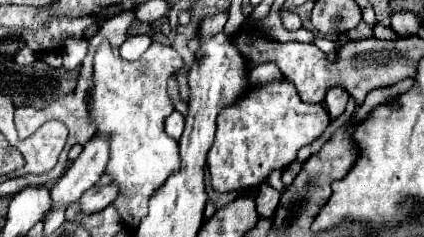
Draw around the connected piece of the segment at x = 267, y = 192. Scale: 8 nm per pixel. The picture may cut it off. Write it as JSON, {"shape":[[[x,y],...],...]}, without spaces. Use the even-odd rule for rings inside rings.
{"shape":[[[263,183],[259,187],[259,191],[257,191],[257,197],[255,197],[259,217],[271,219],[273,213],[275,213],[275,209],[277,209],[277,205],[279,205],[279,197],[281,197],[281,193],[277,189],[273,189],[267,183]]]}

